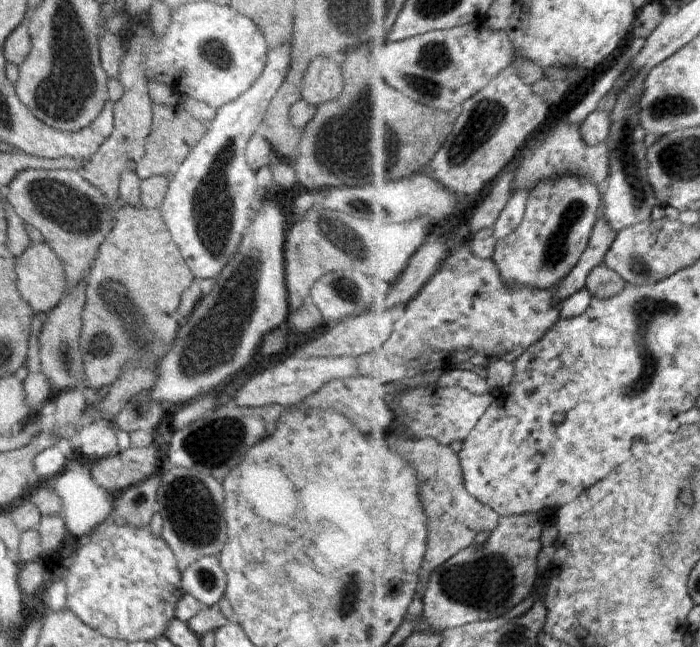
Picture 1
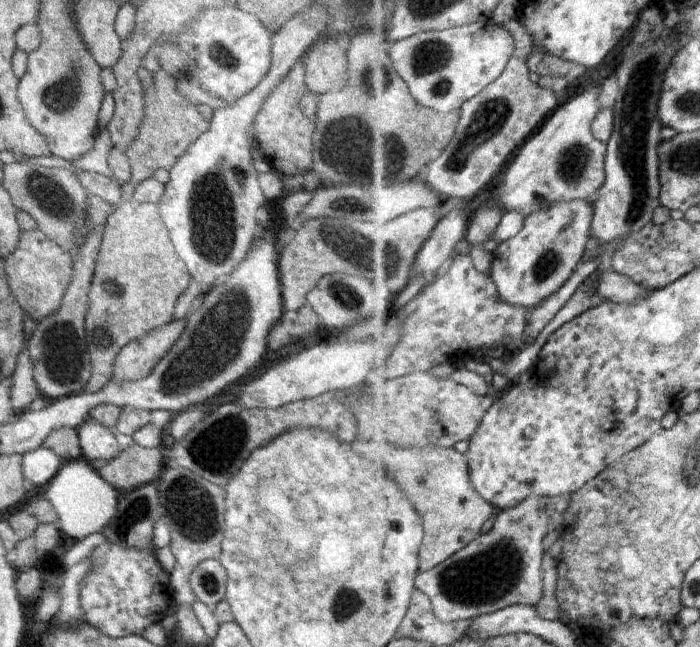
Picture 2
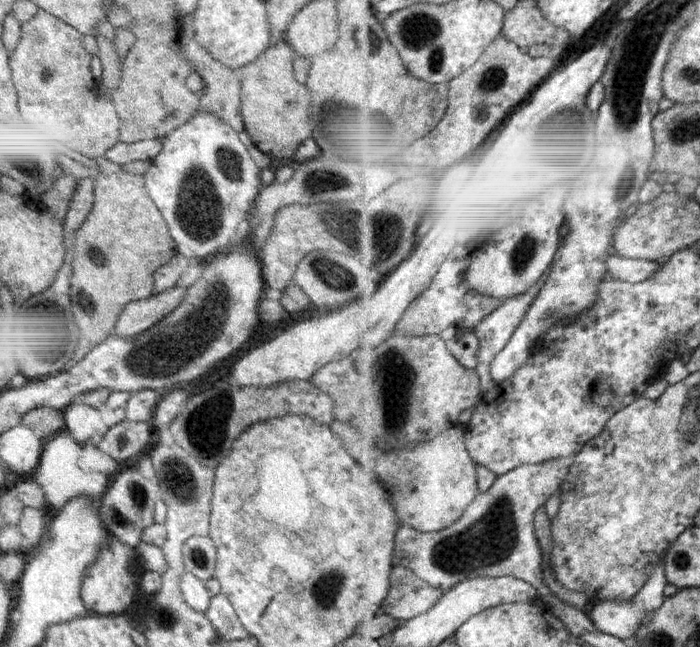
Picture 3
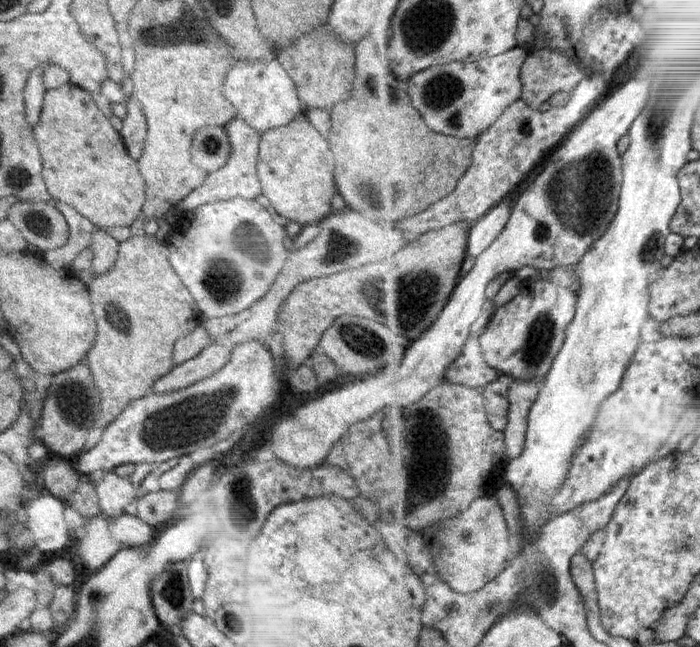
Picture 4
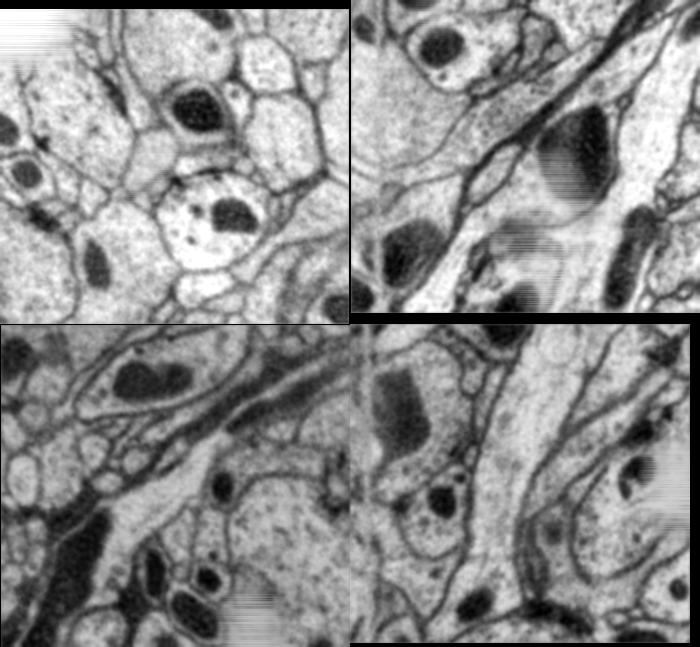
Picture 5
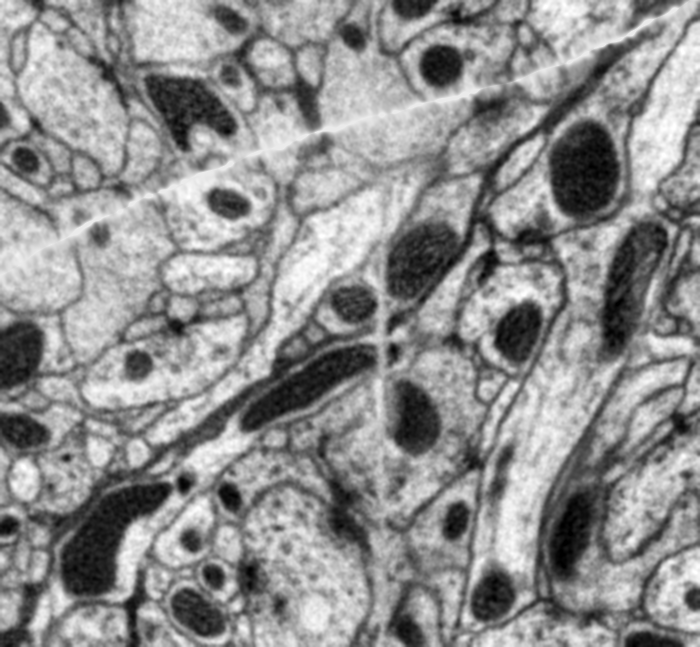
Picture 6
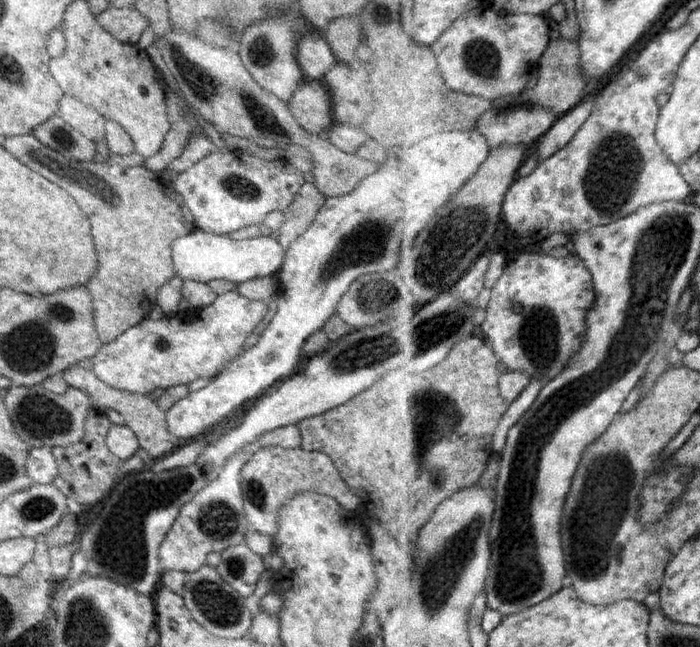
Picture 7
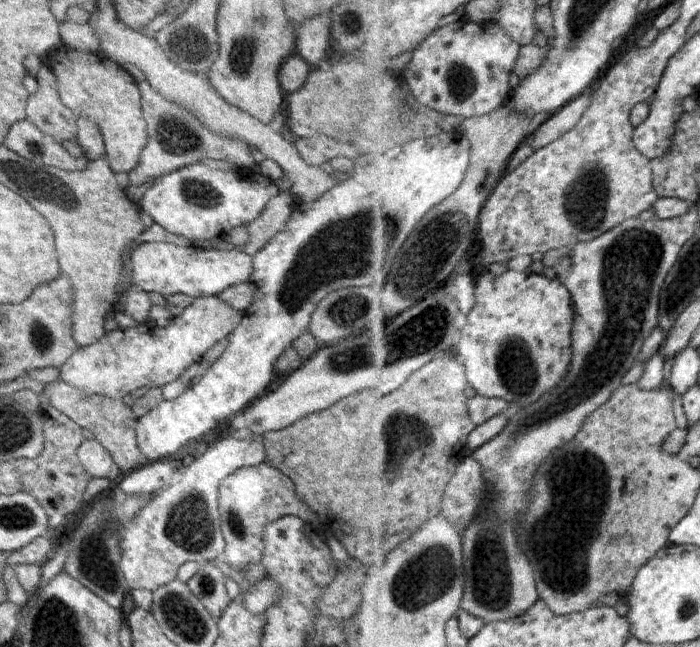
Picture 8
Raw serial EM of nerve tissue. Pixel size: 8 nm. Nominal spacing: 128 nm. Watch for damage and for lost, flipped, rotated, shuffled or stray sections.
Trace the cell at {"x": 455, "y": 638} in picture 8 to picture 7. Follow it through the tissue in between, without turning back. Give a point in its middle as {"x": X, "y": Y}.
{"x": 481, "y": 640}

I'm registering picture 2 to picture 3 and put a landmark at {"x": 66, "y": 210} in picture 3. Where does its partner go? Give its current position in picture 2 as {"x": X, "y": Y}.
{"x": 78, "y": 234}

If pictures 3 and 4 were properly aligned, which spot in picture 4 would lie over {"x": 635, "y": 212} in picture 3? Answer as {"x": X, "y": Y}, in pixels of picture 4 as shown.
{"x": 659, "y": 265}

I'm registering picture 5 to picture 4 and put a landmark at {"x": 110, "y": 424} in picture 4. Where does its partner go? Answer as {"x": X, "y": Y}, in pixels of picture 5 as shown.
{"x": 92, "y": 378}

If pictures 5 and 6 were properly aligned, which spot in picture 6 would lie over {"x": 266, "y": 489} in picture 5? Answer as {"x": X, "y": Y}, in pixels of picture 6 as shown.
{"x": 271, "y": 486}

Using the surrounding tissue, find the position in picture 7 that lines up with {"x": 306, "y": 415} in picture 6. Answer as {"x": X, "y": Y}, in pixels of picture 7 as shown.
{"x": 329, "y": 404}

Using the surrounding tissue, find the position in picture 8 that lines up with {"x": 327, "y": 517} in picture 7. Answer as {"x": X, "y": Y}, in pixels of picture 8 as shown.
{"x": 300, "y": 530}

